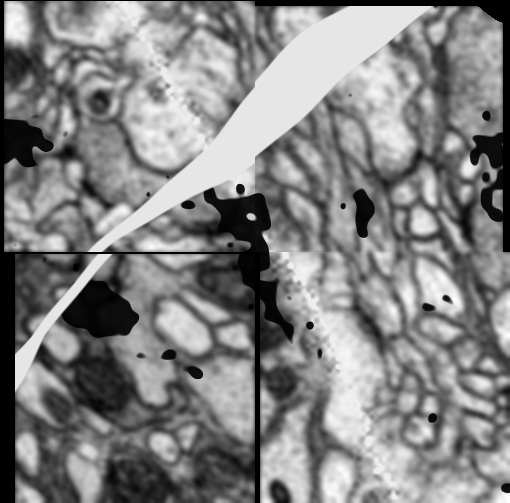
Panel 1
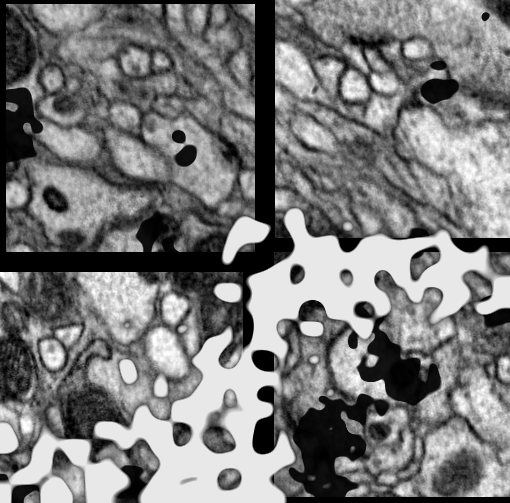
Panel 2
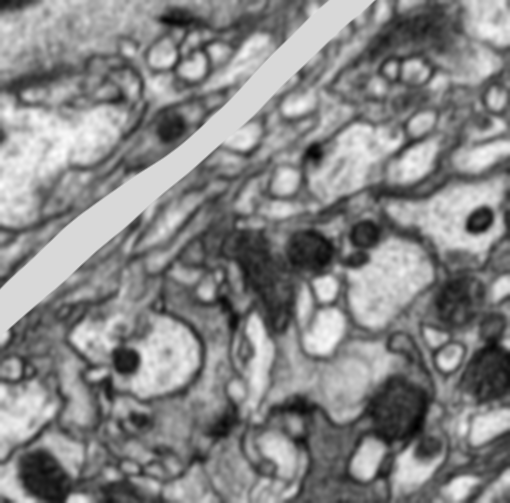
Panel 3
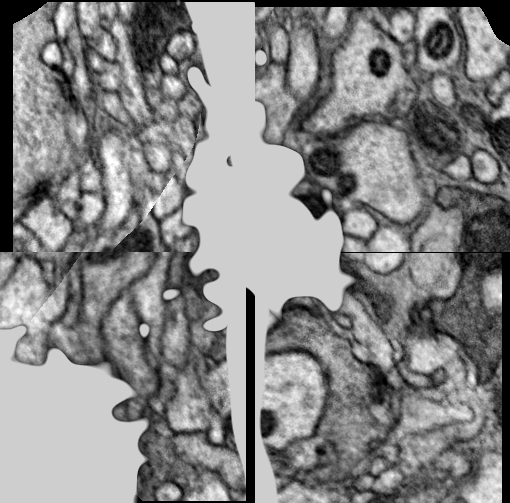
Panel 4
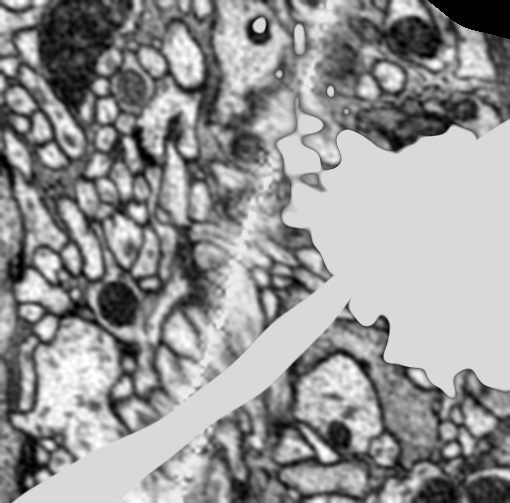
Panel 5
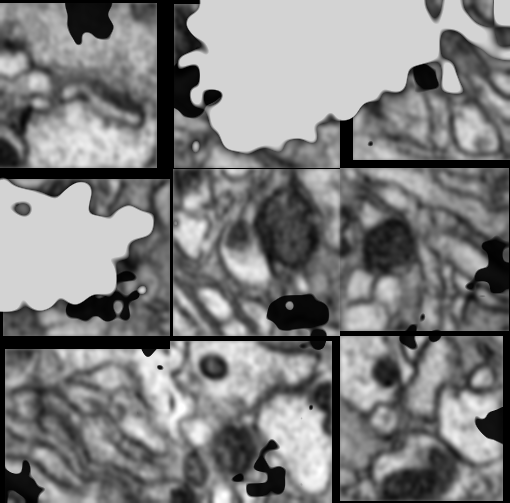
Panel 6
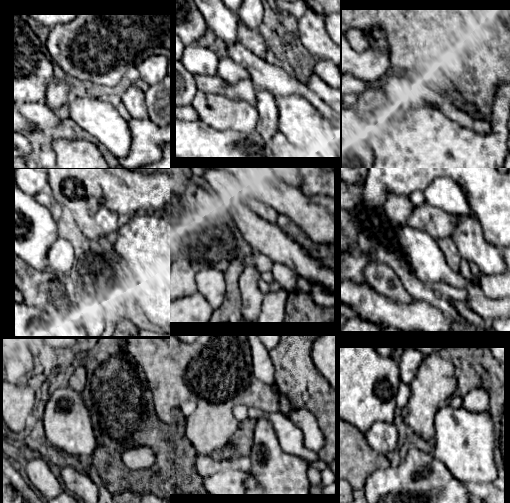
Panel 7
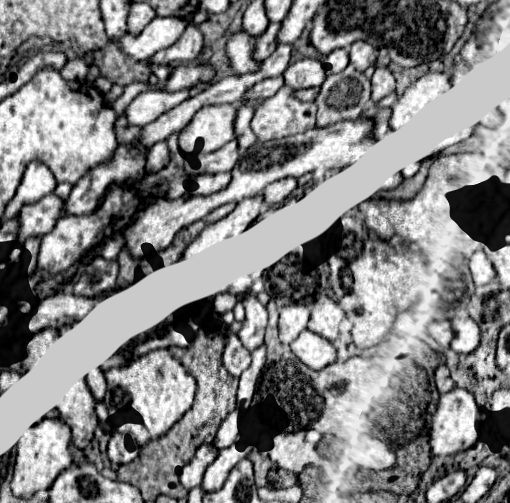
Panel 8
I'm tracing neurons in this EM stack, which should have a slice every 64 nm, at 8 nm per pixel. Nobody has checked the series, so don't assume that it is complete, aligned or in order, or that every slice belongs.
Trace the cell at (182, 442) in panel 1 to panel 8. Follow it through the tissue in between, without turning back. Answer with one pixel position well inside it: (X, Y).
(442, 332)

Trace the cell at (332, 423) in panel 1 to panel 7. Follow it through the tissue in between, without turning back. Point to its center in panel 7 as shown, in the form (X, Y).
(98, 119)

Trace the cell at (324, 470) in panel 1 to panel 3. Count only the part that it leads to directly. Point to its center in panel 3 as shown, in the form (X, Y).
(467, 160)

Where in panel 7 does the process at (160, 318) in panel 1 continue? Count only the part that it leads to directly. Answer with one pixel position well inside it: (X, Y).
(184, 317)

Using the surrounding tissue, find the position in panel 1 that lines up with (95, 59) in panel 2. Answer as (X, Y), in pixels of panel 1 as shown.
(408, 468)

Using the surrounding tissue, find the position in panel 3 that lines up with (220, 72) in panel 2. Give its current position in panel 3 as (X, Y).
(332, 72)

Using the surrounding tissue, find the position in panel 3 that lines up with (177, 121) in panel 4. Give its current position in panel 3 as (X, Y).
(342, 105)

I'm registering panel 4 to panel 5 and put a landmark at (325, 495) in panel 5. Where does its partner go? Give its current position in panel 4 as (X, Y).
(201, 472)

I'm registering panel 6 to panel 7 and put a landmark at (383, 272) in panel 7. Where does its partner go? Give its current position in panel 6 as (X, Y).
(54, 454)

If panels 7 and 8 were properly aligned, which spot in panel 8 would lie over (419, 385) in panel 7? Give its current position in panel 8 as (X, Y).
(86, 395)

